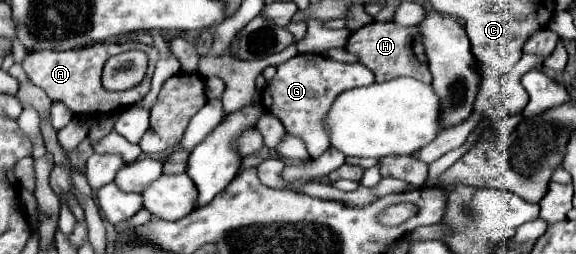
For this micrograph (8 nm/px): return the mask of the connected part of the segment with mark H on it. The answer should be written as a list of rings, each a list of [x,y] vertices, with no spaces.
[[[371,22],[349,36],[345,50],[355,54],[359,62],[375,74],[378,83],[397,76],[411,76],[425,84],[431,84],[431,72],[421,42],[421,32],[417,26],[401,26],[397,22]]]

